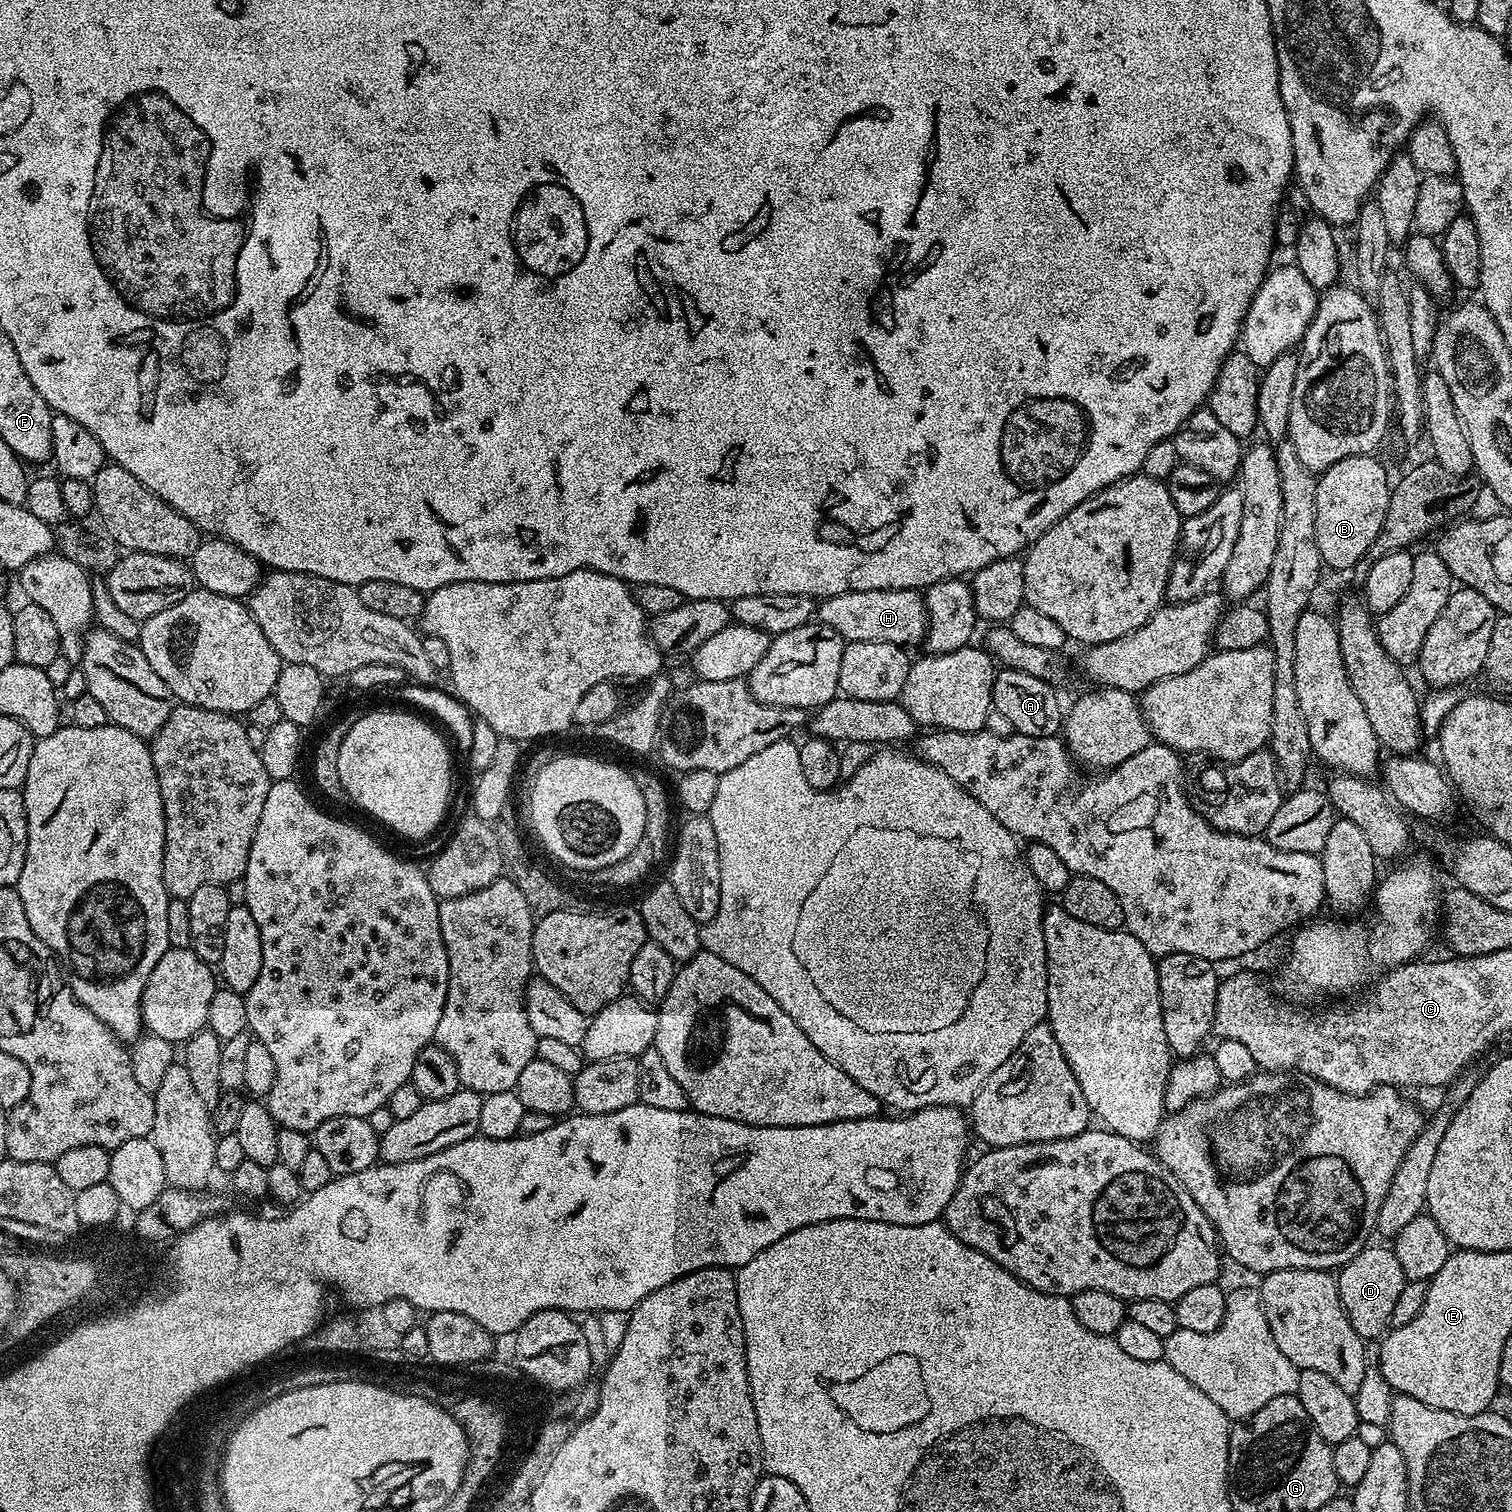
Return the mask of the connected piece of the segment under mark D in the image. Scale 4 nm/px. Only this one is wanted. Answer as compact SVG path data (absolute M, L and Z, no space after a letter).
M1366 1246L1354 1258L1350 1258L1350 1262L1346 1262L1336 1276L1338 1294L1346 1310L1346 1318L1350 1318L1350 1326L1354 1326L1356 1333L1368 1342L1383 1337L1389 1331L1390 1313L1406 1282L1402 1262L1398 1262L1395 1251L1391 1247L1372 1247Z

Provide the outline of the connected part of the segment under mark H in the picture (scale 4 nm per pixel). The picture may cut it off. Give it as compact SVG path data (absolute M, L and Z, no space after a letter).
M914 588L898 590L858 590L819 601L815 619L830 626L844 641L890 642L901 646L919 645L928 630L928 611L923 595Z

